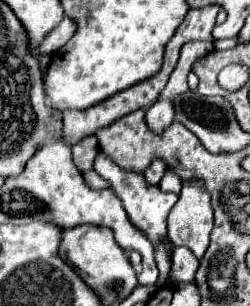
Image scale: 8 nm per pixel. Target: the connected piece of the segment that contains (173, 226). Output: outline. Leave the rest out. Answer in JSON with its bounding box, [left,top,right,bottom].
[167,180,213,258]

